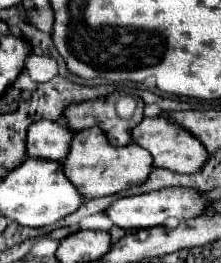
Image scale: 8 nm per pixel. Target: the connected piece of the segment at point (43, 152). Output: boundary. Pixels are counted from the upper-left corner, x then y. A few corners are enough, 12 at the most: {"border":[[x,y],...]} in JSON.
{"border":[[37,121],[27,157],[63,161],[73,133],[63,121]]}

